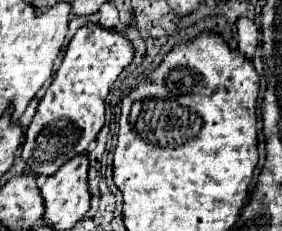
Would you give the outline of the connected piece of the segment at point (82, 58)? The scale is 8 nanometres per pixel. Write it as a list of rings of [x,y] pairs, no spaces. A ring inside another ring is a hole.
[[[87,24],[69,42],[63,62],[53,76],[25,132],[21,160],[37,176],[53,176],[65,162],[83,154],[105,122],[105,98],[121,70],[133,60],[133,46],[123,34]]]

